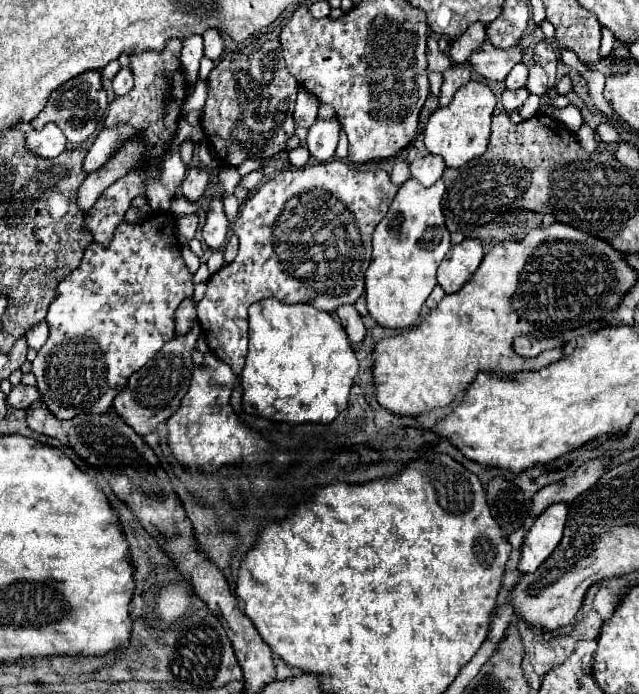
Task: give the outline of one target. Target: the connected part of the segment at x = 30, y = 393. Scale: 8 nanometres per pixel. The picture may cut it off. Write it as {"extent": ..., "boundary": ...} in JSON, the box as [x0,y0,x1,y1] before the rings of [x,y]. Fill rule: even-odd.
{"extent":[8,384,40,408],"boundary":[[[18,384],[12,388],[12,392],[8,394],[8,406],[12,408],[28,408],[32,402],[36,402],[40,398],[40,392],[36,386],[24,386]]]}

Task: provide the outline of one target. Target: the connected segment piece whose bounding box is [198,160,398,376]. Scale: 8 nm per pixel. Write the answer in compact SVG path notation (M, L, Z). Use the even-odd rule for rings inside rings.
M340 160L308 164L300 170L286 170L262 184L258 192L242 206L232 230L240 238L236 258L220 268L208 280L208 290L198 302L198 318L210 350L226 362L238 376L248 354L248 308L264 298L276 298L284 304L306 302L318 310L334 312L340 306L354 304L364 292L364 274L370 266L372 232L386 216L398 186L384 170L354 170Z

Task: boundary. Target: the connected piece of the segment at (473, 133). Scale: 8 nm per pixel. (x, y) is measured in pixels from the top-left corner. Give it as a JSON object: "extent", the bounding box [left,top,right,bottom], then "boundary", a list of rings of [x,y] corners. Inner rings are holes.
{"extent":[424,80,496,166],"boundary":[[[470,80],[454,94],[448,106],[440,106],[428,120],[424,128],[424,144],[430,154],[444,158],[446,166],[462,166],[468,160],[484,154],[490,138],[490,120],[496,106],[494,92],[478,80]]]}

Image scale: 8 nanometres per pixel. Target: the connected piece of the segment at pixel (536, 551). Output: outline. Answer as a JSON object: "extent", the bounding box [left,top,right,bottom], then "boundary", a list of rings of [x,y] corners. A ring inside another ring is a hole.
{"extent":[518,502,566,574],"boundary":[[[556,502],[534,518],[534,524],[522,544],[522,558],[518,566],[520,574],[534,572],[554,552],[554,548],[562,540],[566,514],[566,504]]]}

